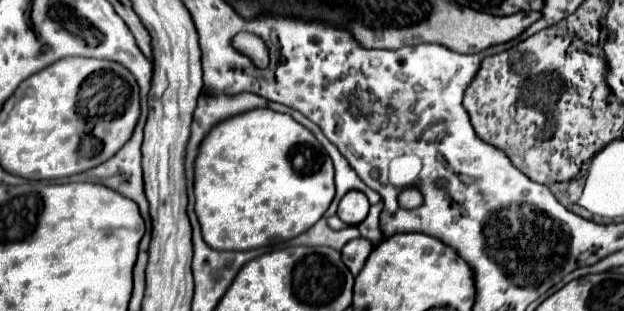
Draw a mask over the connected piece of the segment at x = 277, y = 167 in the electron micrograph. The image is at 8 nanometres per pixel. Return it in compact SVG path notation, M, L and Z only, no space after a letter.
M270 108L250 110L248 114L240 114L240 118L220 122L220 126L204 138L200 158L196 158L194 210L202 226L204 242L214 250L252 250L272 242L292 240L324 216L334 194L334 168L322 144L294 118L272 112Z

